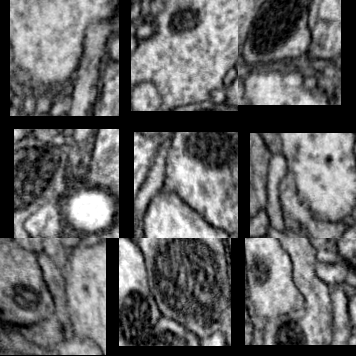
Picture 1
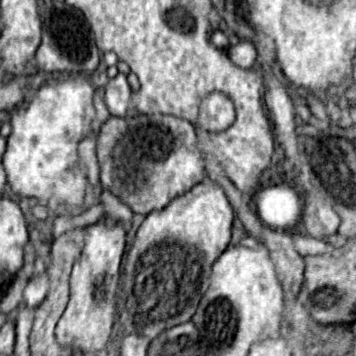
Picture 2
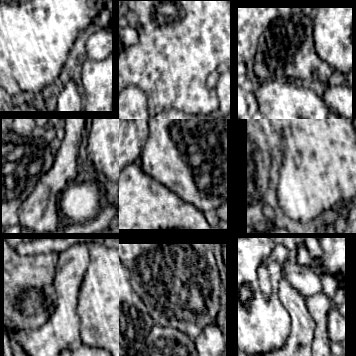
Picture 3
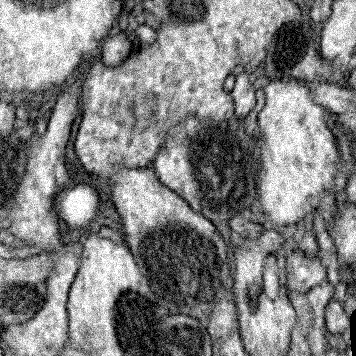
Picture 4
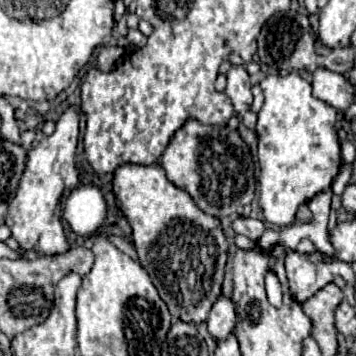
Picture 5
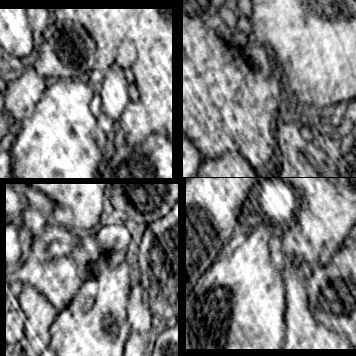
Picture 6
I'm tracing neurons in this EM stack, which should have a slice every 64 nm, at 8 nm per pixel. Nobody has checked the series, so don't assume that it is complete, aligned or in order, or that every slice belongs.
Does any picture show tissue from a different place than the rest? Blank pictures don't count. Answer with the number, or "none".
none

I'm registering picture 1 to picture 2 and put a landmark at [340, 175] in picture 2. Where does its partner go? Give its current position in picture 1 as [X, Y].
[22, 183]

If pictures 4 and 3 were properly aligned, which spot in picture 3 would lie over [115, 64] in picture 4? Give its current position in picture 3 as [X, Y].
[103, 59]

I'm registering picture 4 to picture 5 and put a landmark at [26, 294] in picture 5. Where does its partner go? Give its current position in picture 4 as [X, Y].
[18, 291]

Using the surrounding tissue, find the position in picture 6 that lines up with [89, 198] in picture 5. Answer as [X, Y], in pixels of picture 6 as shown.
[274, 188]

